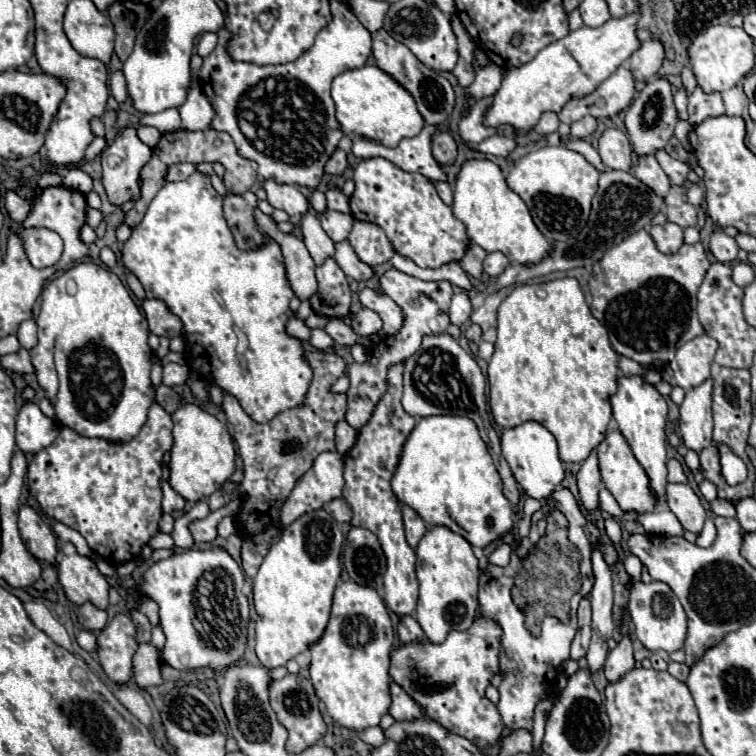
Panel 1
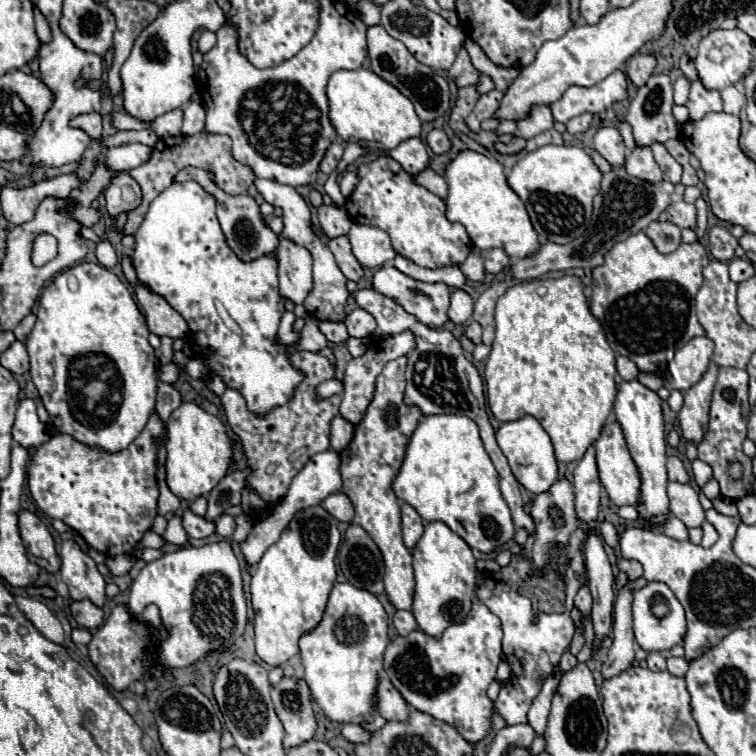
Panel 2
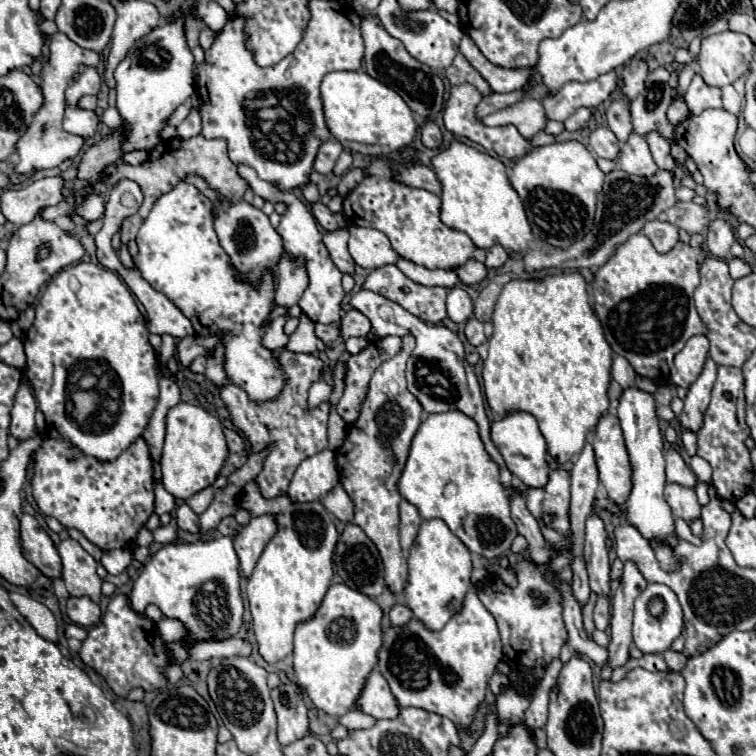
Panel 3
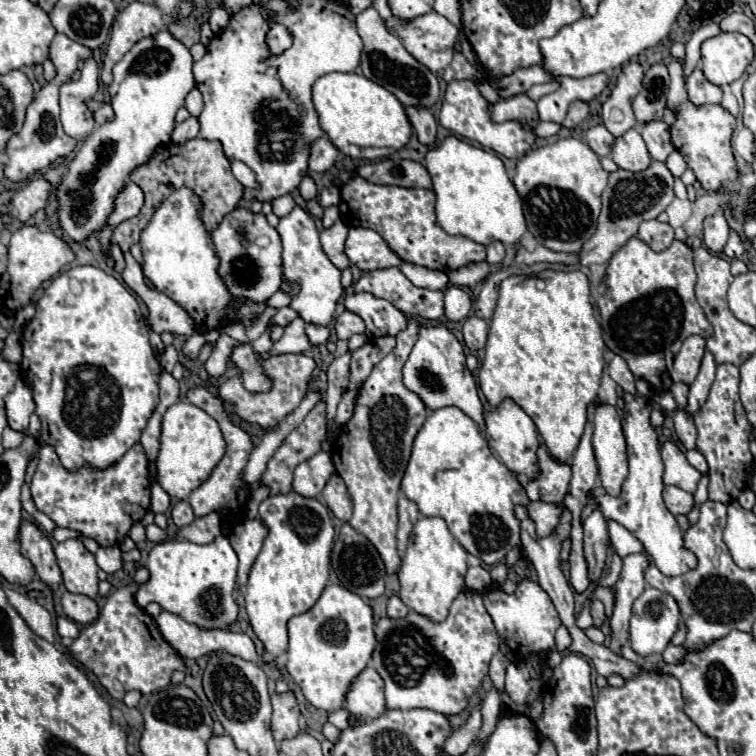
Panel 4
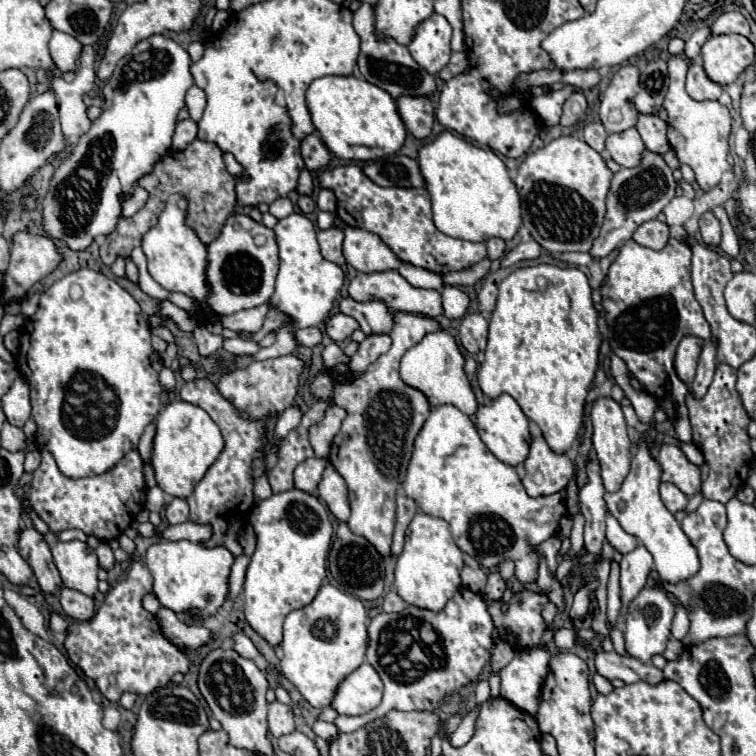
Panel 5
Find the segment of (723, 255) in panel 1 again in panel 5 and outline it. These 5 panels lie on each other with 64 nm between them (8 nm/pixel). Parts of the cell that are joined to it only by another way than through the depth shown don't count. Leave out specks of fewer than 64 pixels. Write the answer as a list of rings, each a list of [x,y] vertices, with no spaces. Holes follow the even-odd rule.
[[[704,212],[700,218],[700,234],[708,246],[720,244],[720,222],[712,212]]]

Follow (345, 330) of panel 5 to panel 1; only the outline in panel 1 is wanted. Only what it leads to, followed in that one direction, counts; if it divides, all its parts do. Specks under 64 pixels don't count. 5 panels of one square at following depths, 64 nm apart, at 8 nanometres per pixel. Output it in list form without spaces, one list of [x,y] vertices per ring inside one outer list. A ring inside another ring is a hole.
[[[362,308],[360,312],[352,314],[352,324],[350,328],[358,334],[358,336],[372,336],[376,332],[380,332],[382,324],[380,324],[380,316],[376,316],[376,312]]]

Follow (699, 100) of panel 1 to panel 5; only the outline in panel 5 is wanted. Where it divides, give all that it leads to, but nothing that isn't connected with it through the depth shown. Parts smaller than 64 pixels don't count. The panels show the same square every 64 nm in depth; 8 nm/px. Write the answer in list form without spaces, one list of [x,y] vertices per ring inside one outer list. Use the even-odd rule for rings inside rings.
[[[692,62],[692,64],[688,66],[686,92],[688,92],[690,98],[694,98],[694,100],[718,100],[720,94],[722,94],[722,88],[706,76],[702,64]]]

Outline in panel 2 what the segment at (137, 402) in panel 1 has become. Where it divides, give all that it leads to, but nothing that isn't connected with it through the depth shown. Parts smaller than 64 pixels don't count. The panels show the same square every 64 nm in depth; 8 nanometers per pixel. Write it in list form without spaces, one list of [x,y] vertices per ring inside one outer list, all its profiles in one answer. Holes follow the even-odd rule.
[[[80,262],[60,272],[44,288],[36,316],[36,324],[26,340],[30,376],[50,420],[56,424],[56,430],[108,454],[124,450],[144,430],[150,414],[154,412],[158,382],[158,368],[154,364],[156,356],[148,342],[150,332],[130,290],[108,268]],[[68,276],[76,276],[78,290],[68,288]]]

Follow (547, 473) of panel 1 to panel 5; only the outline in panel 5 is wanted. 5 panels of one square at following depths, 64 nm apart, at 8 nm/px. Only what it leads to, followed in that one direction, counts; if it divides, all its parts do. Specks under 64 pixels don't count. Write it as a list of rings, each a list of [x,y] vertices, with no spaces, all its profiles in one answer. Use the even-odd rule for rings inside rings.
[[[500,394],[492,400],[492,404],[480,404],[474,414],[476,430],[482,438],[482,442],[488,446],[488,450],[502,462],[510,466],[518,466],[524,462],[524,456],[528,456],[528,444],[530,444],[530,430],[528,430],[528,418],[524,416],[522,408],[516,404],[516,400],[508,394]]]

